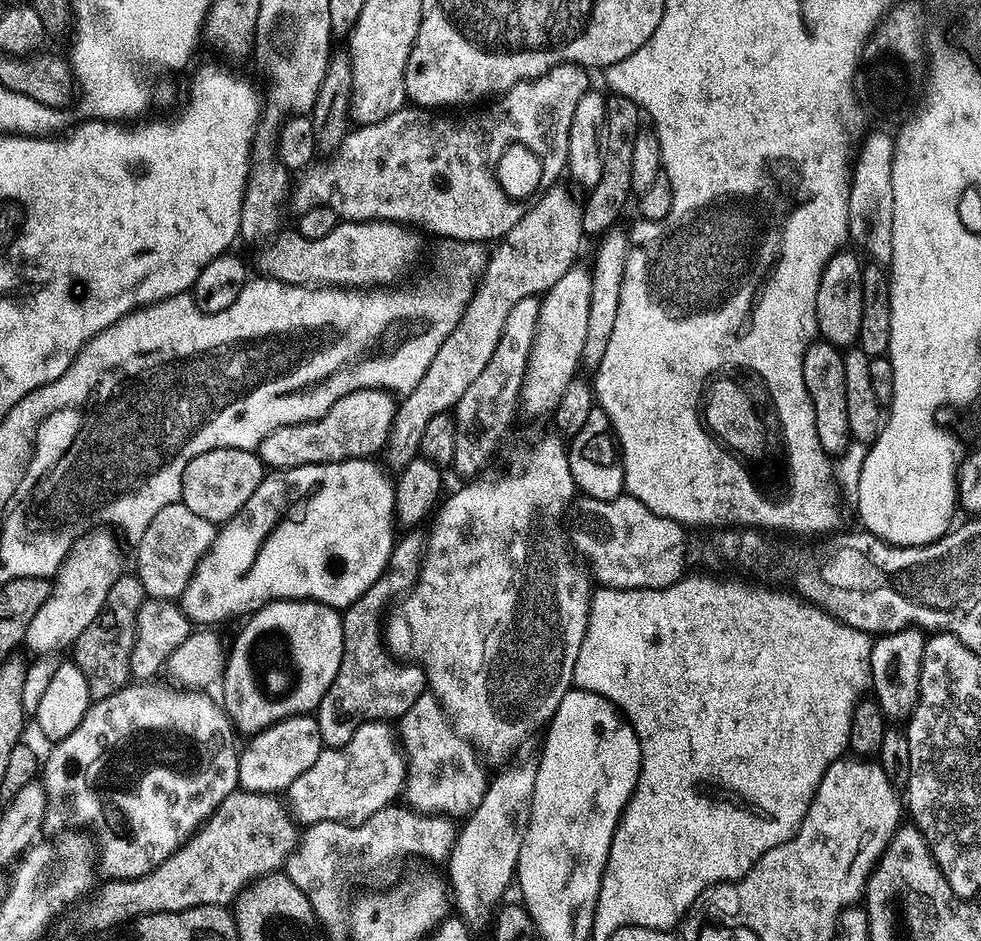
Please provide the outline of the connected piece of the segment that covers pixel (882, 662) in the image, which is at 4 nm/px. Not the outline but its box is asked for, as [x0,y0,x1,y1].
[870,626,926,722]

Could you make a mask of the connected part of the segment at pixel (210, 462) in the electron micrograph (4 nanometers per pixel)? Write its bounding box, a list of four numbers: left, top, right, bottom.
[180,448,266,526]

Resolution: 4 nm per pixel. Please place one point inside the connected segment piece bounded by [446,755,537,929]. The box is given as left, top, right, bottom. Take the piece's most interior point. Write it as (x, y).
(482, 864)

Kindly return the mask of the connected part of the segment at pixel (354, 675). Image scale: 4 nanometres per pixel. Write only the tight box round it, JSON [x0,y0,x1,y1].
[314,530,428,748]

